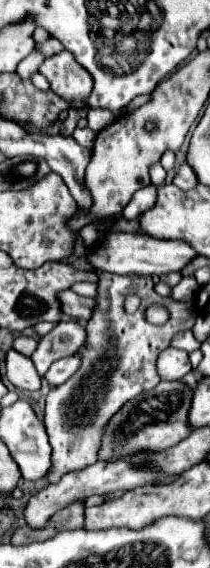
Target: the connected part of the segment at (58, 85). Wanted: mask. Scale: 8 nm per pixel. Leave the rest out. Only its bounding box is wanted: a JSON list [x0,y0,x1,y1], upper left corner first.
[40,51,92,110]

